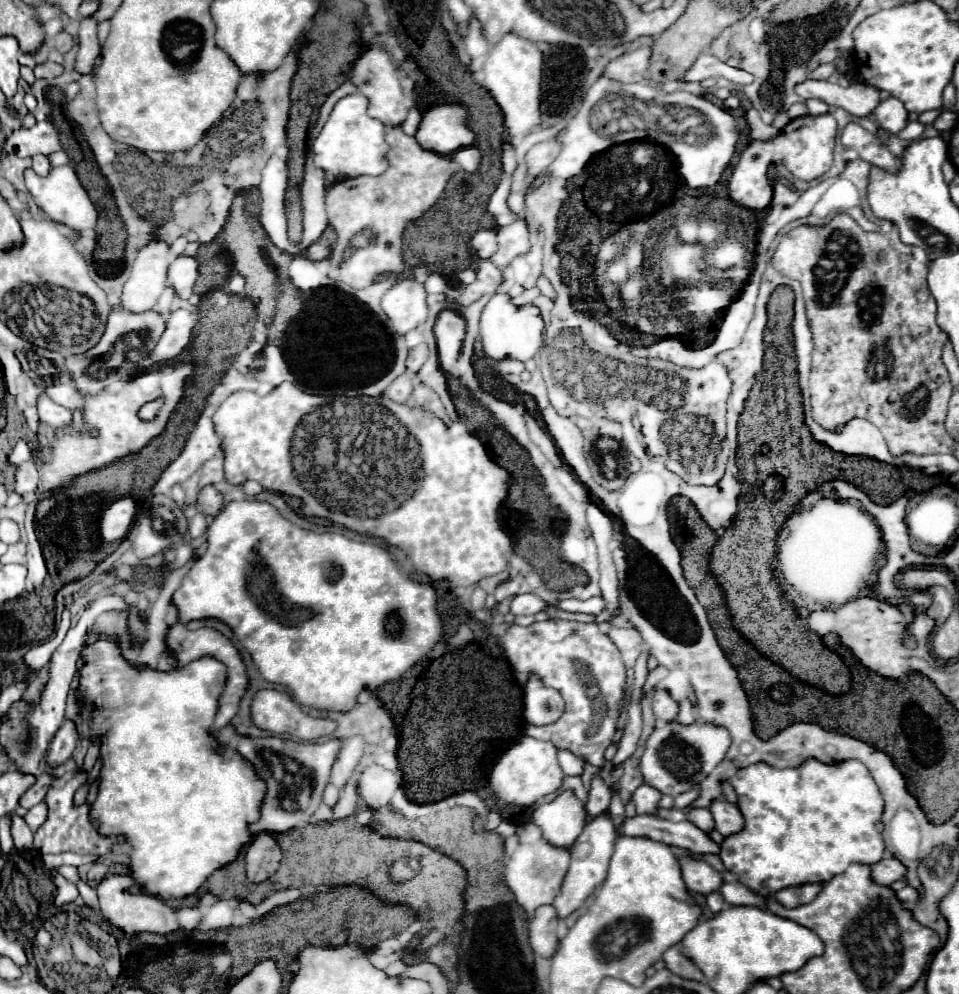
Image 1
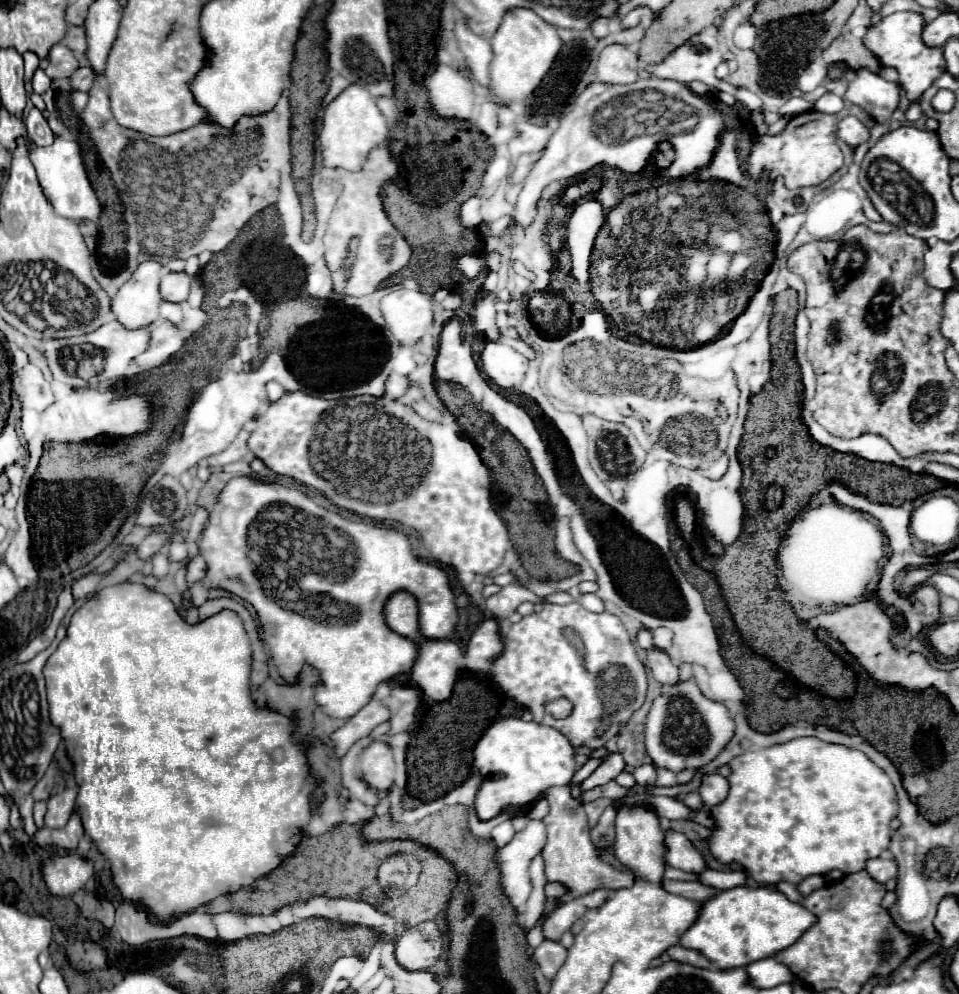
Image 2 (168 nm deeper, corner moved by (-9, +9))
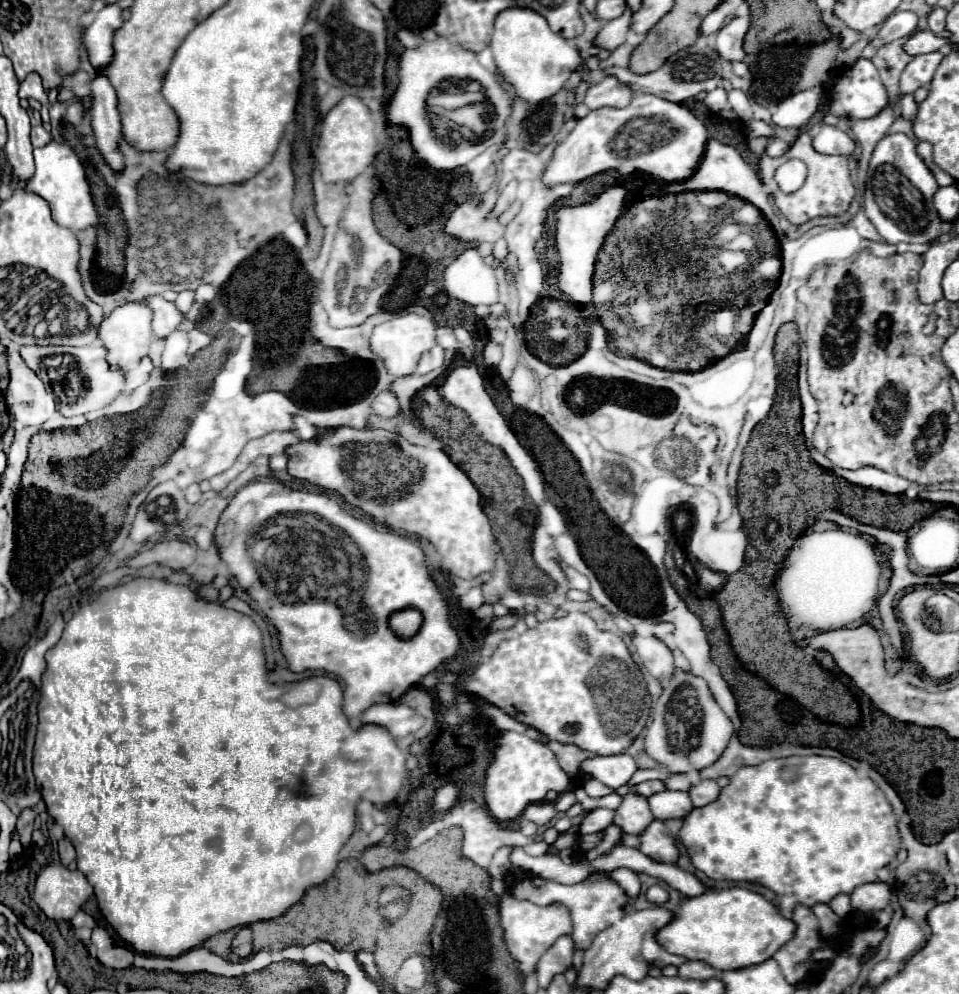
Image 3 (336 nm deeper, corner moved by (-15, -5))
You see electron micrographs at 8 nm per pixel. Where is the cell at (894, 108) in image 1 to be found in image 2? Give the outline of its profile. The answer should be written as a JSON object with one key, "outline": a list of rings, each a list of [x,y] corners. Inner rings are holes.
{"outline":[[[859,66],[847,82],[845,98],[867,110],[875,120],[883,120],[889,118],[899,104],[899,86],[883,80],[869,68]]]}

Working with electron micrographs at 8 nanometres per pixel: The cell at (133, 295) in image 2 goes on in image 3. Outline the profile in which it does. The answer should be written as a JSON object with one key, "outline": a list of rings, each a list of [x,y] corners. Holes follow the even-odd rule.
{"outline":[[[127,302],[127,304],[115,308],[101,322],[101,326],[99,326],[99,340],[109,350],[107,360],[109,360],[111,368],[123,368],[123,370],[127,370],[127,368],[139,364],[139,360],[149,354],[149,344],[153,340],[151,322],[153,322],[153,310],[145,302]]]}

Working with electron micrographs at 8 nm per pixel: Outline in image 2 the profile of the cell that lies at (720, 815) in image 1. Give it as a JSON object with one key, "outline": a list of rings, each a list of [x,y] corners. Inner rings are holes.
{"outline":[[[705,774],[701,778],[701,786],[699,786],[699,796],[705,804],[719,804],[729,792],[729,784],[723,776],[719,774]]]}

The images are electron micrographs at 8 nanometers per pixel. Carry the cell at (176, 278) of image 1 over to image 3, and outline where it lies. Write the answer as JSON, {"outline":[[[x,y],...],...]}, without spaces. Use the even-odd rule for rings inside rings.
{"outline":[[[151,296],[147,298],[147,304],[153,308],[155,318],[153,318],[153,332],[157,338],[165,338],[169,332],[173,332],[181,320],[185,318],[179,308],[175,306],[175,302],[165,300],[163,296]]]}

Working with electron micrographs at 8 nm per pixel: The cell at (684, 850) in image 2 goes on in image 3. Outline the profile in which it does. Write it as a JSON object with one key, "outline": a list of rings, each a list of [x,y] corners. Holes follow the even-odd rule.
{"outline":[[[653,820],[651,826],[645,830],[643,836],[639,836],[641,840],[641,852],[657,862],[665,862],[665,864],[677,864],[679,860],[679,848],[677,842],[673,840],[671,832],[665,828],[665,824],[661,820]]]}

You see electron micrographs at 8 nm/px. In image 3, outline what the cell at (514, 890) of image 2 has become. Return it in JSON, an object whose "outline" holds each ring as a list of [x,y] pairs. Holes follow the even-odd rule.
{"outline":[[[505,892],[499,900],[499,912],[501,912],[501,926],[505,930],[505,946],[509,948],[511,956],[517,960],[521,974],[529,974],[541,954],[563,934],[571,934],[571,918],[565,906],[553,904],[553,906],[537,906],[527,900],[515,898],[511,892]]]}

